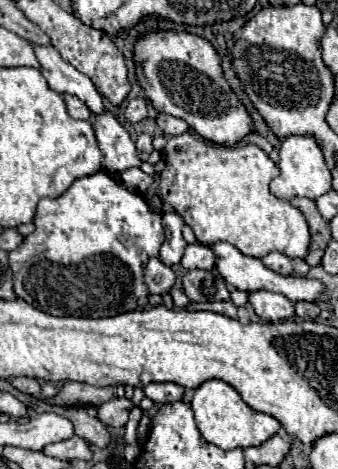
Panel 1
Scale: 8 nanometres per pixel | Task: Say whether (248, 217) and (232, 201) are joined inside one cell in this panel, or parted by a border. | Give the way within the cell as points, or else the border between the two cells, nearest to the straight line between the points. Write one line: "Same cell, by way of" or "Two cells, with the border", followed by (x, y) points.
Same cell, by way of (242, 199)

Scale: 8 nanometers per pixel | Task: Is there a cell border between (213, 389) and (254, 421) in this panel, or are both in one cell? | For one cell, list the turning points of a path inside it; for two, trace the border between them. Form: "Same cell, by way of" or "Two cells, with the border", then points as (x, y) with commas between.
Same cell, by way of (227, 413)

